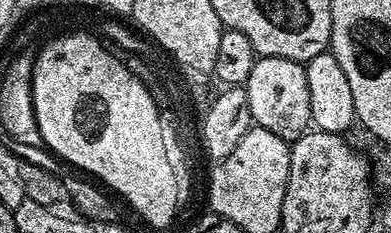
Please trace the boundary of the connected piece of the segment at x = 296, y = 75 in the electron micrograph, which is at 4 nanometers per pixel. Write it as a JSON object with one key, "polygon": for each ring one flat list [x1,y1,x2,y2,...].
{"polygon":[[286,57,257,58,248,82,243,86,246,101,250,101,250,113,255,126,270,129,274,137,289,141,300,139,309,130,312,122,310,113,310,85,306,85,304,64,290,61]]}

